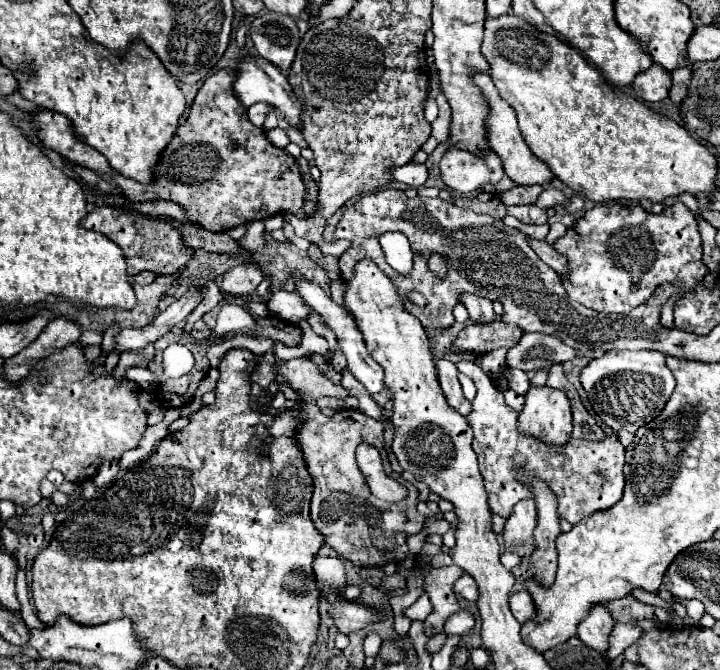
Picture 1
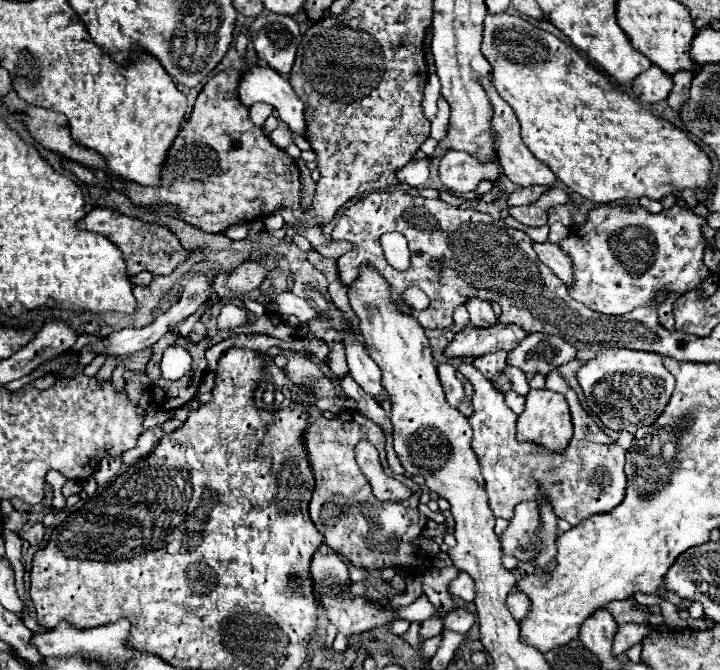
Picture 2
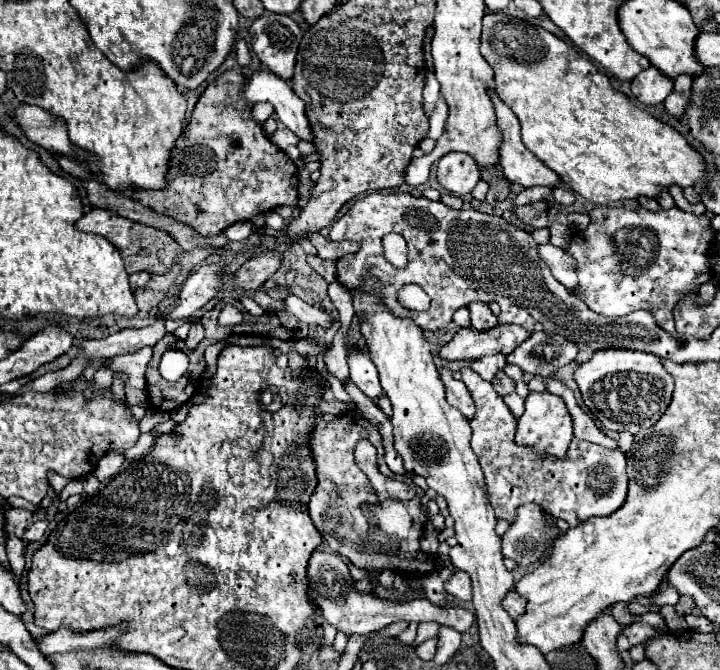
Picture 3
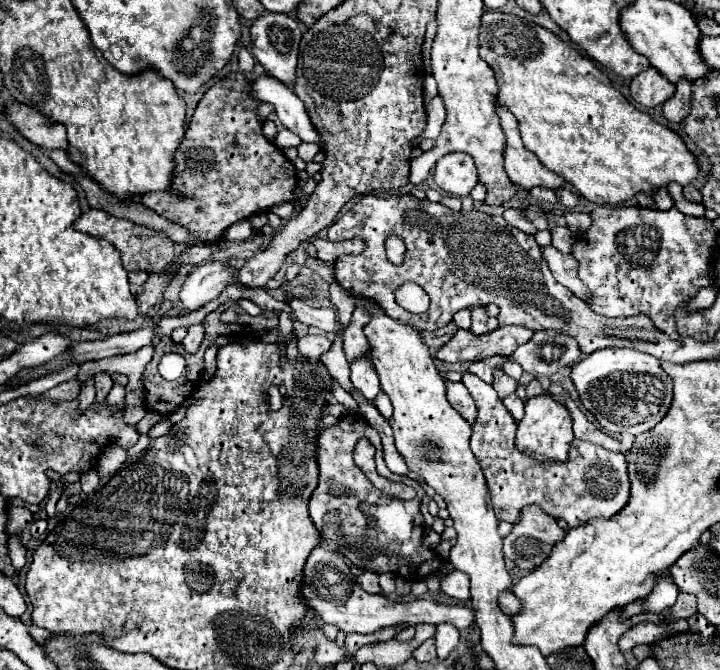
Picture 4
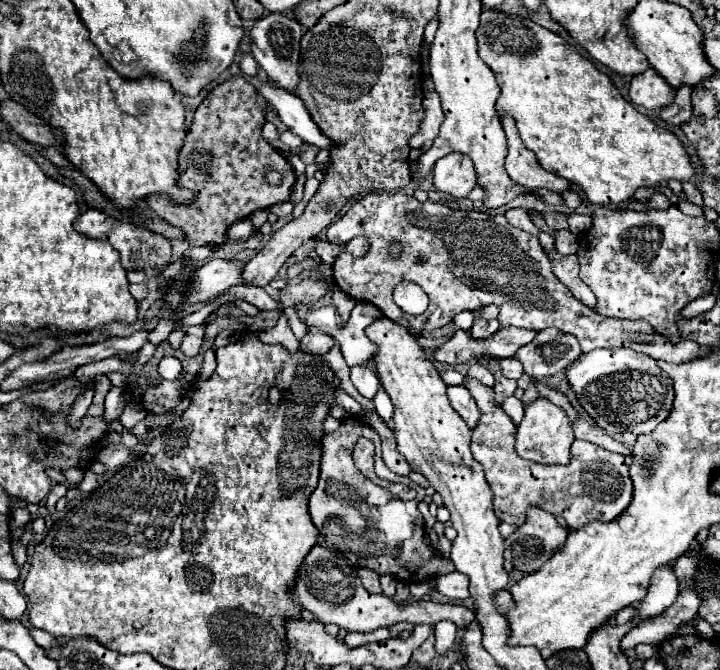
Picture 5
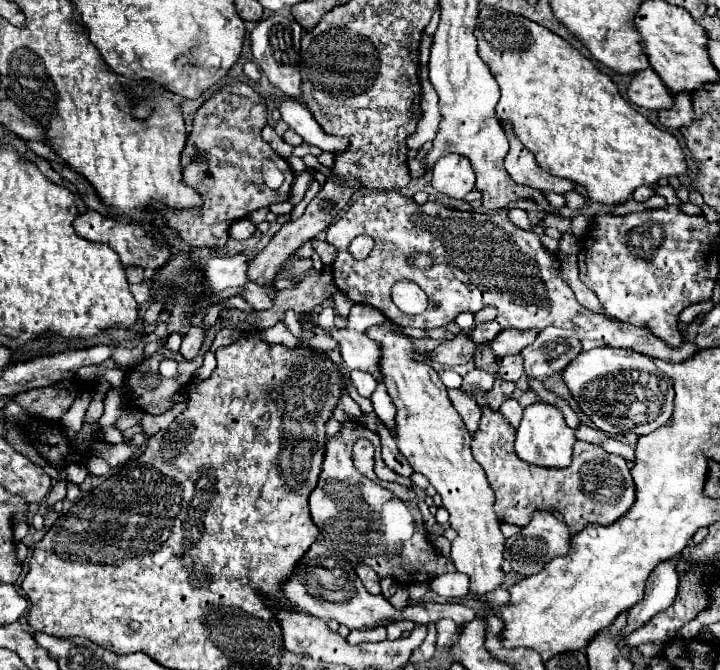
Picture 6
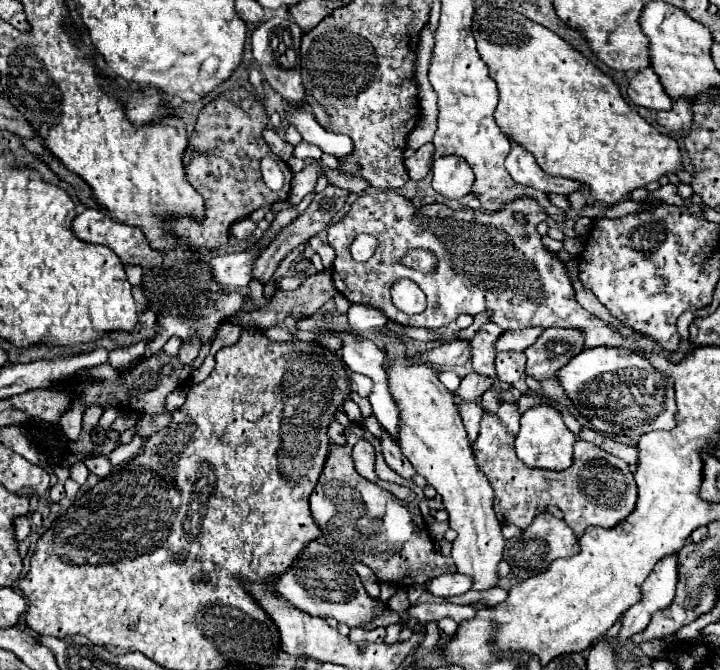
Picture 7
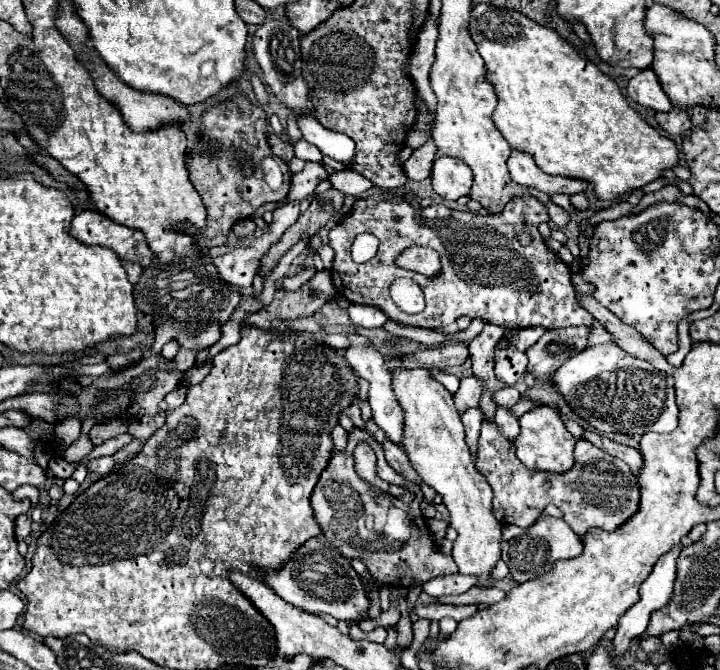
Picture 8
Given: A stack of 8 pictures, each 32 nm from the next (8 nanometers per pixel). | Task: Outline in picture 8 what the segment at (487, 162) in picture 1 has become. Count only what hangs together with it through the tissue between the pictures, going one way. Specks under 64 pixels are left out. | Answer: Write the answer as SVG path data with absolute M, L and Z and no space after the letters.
M438 158L432 170L432 186L444 200L458 200L470 194L472 170L462 160Z

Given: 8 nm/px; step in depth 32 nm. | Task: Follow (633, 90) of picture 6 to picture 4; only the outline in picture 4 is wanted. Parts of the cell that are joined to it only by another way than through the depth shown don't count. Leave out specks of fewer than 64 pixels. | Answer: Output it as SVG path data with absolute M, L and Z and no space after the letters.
M648 68L644 72L640 72L638 76L632 78L630 84L630 94L634 98L634 102L646 106L646 108L654 108L664 104L666 100L670 100L672 92L676 92L676 86L670 84L668 80L664 80L664 76L660 76L660 72L656 72L656 68Z

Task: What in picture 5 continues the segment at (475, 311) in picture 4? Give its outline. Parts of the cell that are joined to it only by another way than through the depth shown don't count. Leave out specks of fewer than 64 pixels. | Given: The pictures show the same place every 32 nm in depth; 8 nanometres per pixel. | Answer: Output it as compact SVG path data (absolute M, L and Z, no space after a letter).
M476 318L470 334L472 334L476 340L482 340L482 338L488 338L488 336L492 336L494 332L498 332L498 328L500 328L498 320L488 320L488 322L484 322L484 320Z

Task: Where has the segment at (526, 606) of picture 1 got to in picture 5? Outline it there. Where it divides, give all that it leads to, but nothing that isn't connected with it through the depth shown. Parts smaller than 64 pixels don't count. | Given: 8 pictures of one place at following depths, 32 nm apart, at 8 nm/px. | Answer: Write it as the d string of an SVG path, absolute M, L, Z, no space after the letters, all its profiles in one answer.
M498 590L494 606L498 612L506 612L508 608L512 608L512 594L508 590Z

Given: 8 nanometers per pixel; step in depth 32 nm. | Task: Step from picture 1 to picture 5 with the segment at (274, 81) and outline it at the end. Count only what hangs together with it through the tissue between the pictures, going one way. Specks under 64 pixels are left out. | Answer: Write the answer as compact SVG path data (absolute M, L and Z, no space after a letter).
M272 82L264 84L260 88L260 92L264 96L264 100L278 110L280 114L280 120L296 134L300 134L300 138L306 142L306 144L314 144L322 150L330 150L332 146L336 146L338 142L324 136L322 130L314 124L312 116L308 114L308 110L304 108L302 100L298 96L288 96L288 92L280 92L280 88L274 88Z

